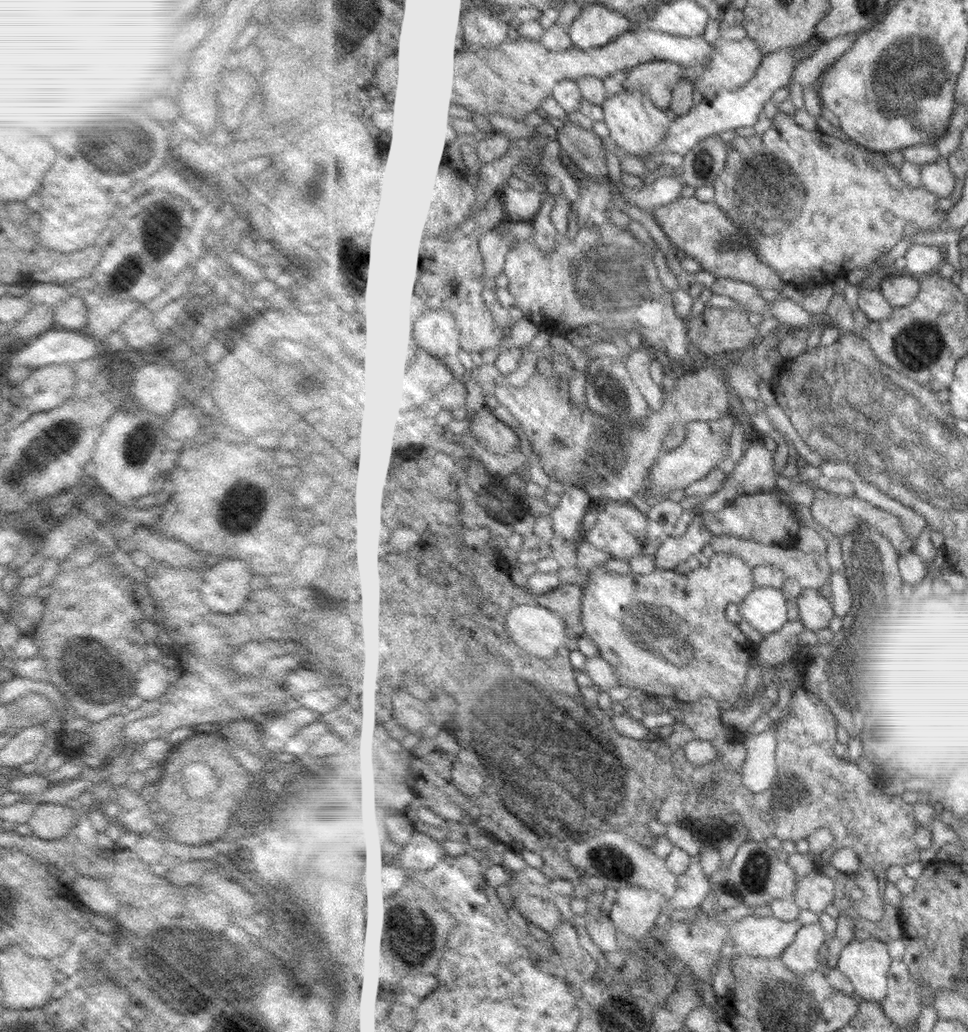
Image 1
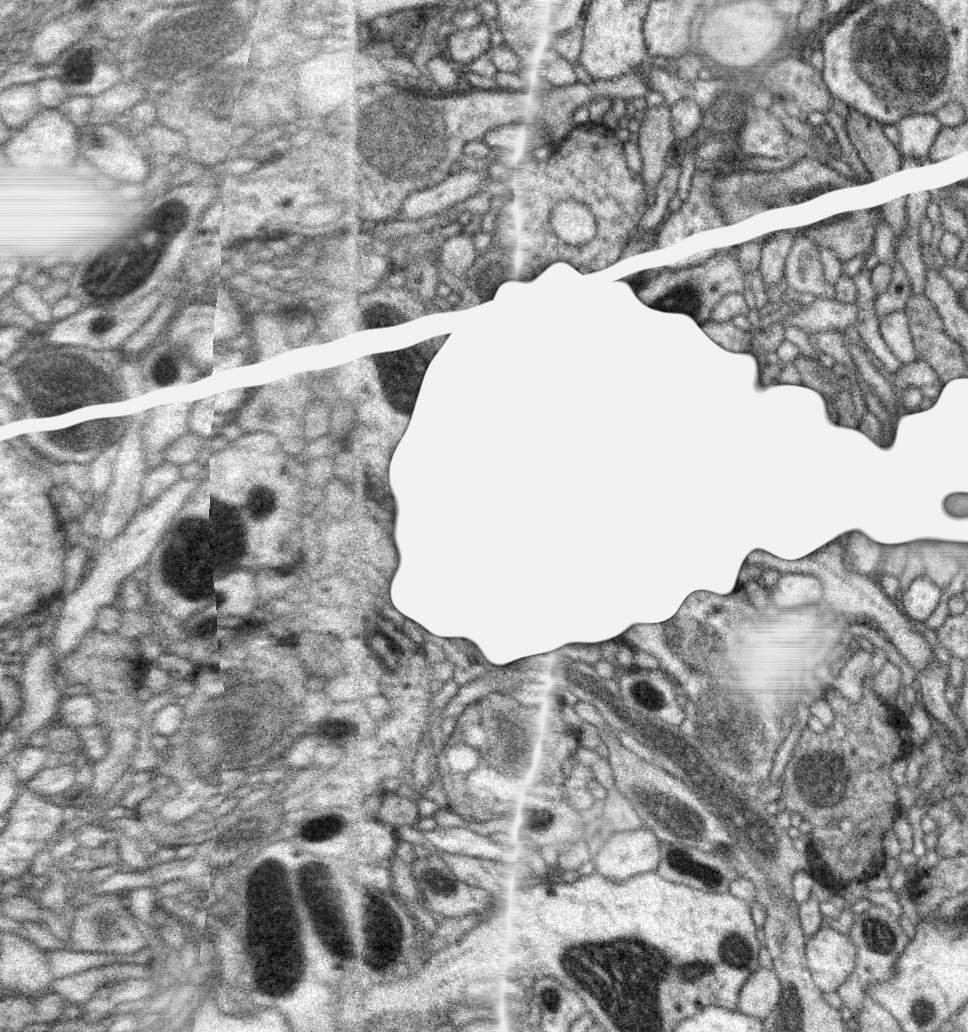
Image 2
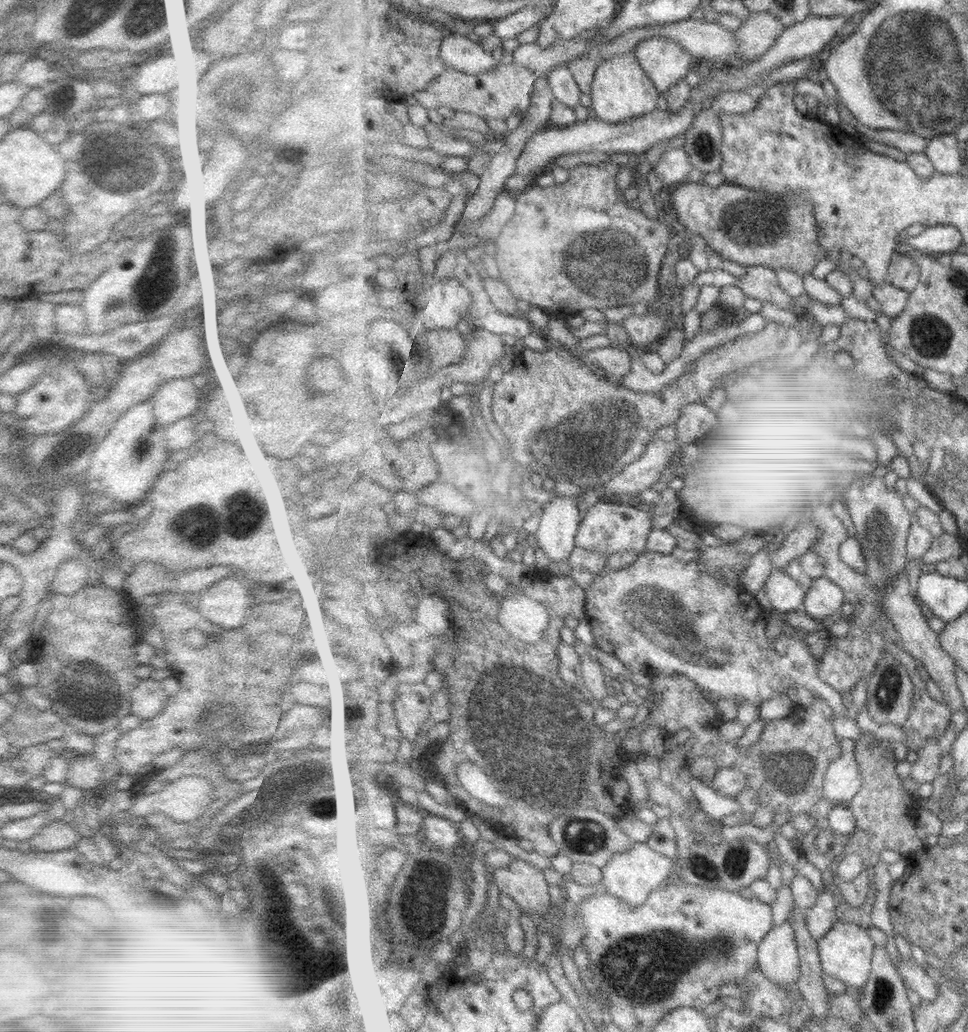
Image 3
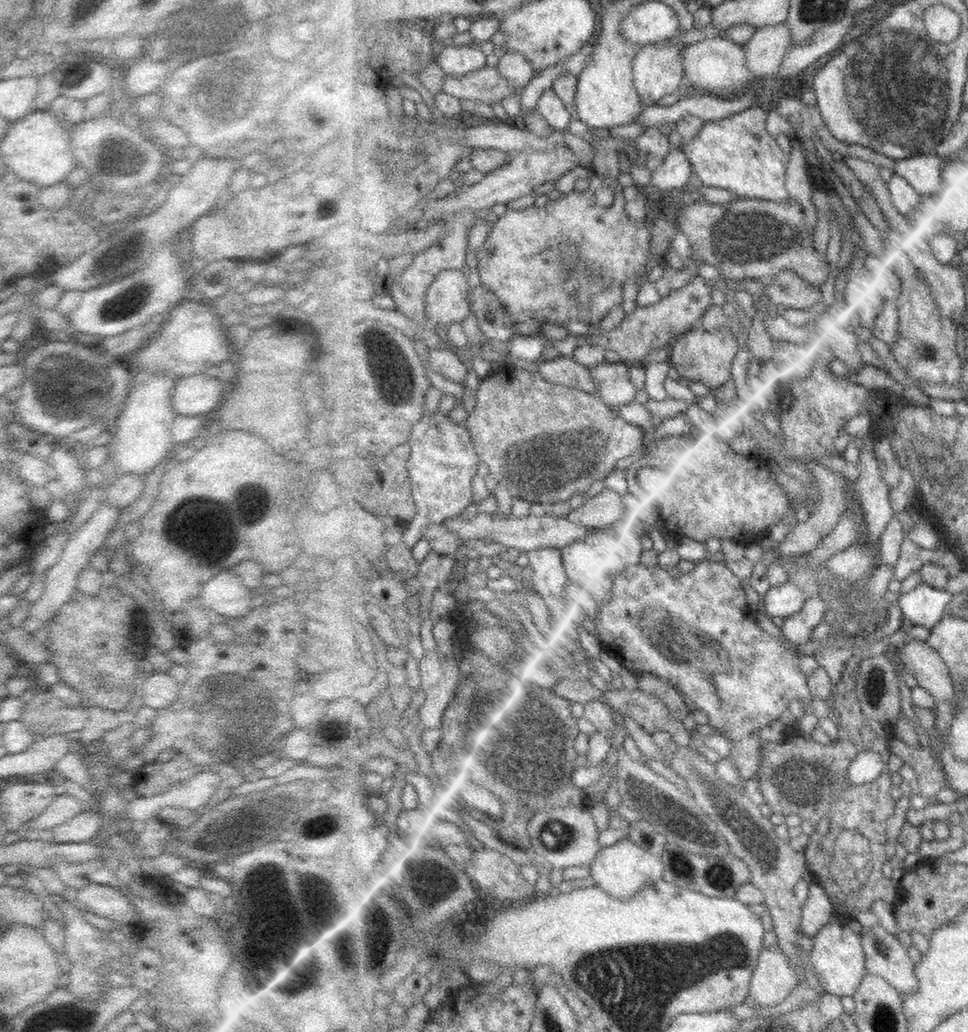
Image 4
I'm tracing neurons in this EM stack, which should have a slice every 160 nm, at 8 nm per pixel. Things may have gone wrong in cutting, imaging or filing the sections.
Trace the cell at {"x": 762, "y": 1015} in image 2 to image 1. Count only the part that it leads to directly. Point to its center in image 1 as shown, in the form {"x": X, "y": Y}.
{"x": 803, "y": 958}

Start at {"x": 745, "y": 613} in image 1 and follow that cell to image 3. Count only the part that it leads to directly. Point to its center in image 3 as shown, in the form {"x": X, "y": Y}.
{"x": 786, "y": 594}

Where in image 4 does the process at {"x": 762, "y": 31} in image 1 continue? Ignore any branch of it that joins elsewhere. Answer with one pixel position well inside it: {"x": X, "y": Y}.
{"x": 768, "y": 5}

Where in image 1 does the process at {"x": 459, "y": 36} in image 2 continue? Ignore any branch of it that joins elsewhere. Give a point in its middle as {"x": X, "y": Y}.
{"x": 481, "y": 29}

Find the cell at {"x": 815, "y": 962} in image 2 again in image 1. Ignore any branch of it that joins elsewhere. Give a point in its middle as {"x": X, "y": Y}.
{"x": 868, "y": 963}

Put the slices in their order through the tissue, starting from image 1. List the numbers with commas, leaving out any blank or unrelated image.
1, 3, 4, 2

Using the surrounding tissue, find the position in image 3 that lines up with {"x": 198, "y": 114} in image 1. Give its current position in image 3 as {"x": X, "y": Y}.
{"x": 224, "y": 126}

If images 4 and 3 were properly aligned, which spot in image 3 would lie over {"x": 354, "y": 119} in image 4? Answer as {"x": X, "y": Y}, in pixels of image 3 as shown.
{"x": 363, "y": 124}

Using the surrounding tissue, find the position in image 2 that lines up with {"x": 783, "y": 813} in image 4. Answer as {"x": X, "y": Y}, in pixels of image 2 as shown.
{"x": 782, "y": 811}

